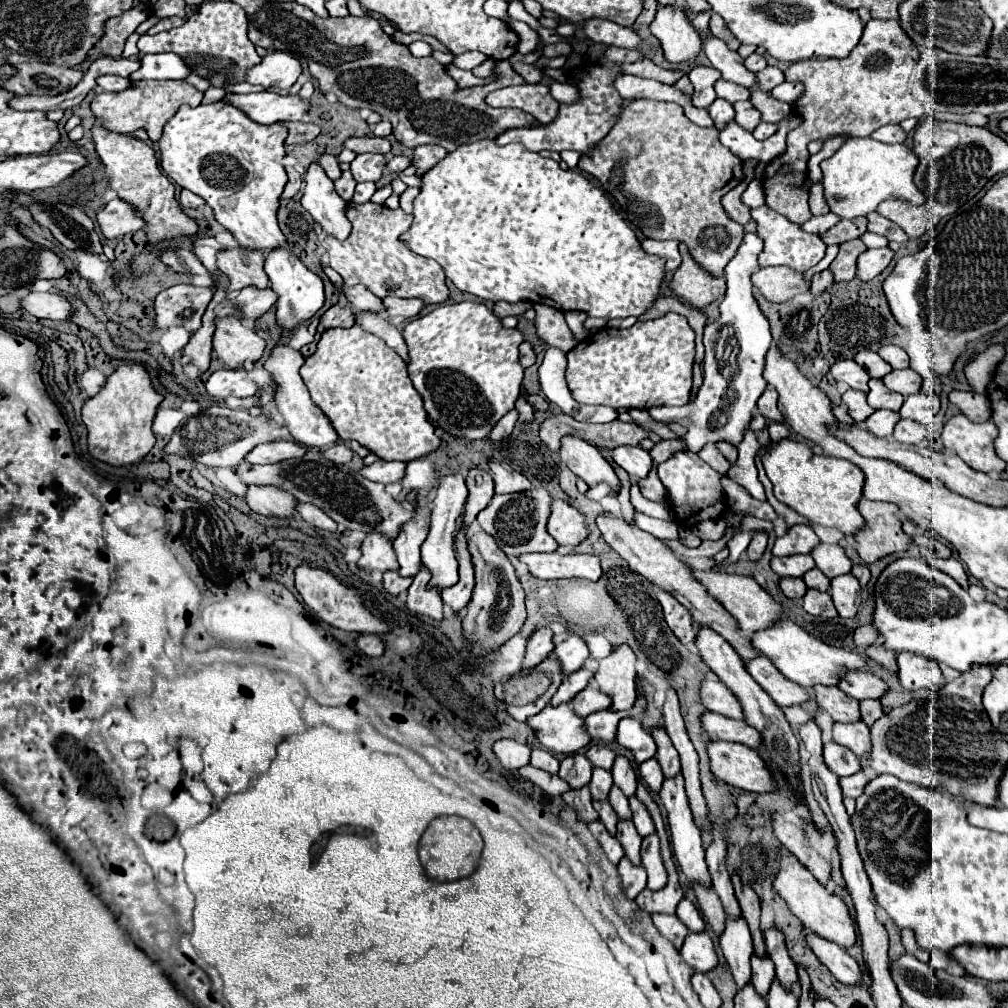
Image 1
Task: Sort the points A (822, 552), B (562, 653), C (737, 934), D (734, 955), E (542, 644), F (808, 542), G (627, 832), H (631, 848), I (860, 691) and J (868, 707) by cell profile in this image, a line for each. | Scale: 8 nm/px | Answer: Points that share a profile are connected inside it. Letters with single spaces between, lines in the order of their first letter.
A
B
C D
E
F
G H
I
J

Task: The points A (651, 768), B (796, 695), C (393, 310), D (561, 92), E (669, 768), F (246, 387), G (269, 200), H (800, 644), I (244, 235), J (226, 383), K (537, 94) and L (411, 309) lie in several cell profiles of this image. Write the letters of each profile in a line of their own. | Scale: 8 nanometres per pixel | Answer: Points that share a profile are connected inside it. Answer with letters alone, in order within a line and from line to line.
A
B
C L
D
E
F J
G I
H
K

